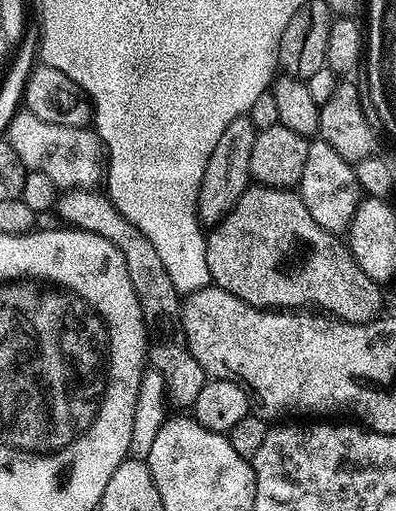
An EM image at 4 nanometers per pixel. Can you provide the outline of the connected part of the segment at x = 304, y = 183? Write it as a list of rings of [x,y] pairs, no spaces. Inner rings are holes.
[[[313,139],[309,141],[307,147],[307,159],[303,166],[299,196],[303,207],[307,207],[311,219],[315,219],[319,227],[327,230],[328,233],[341,235],[348,230],[351,219],[363,200],[363,190],[357,178],[357,170],[351,162],[343,159],[343,155],[339,155],[339,151],[331,147],[331,143]]]

